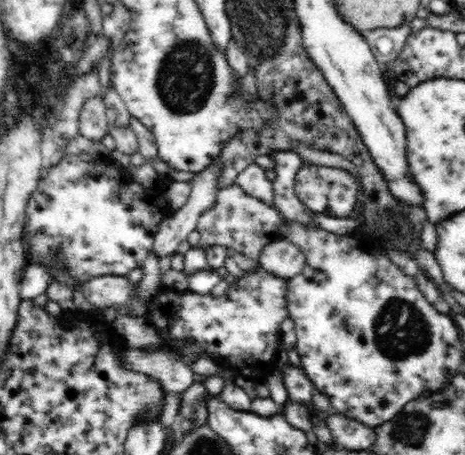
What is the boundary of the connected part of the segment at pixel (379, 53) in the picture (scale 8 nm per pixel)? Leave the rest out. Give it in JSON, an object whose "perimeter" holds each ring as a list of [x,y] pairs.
{"perimeter":[[[405,23],[395,28],[375,28],[375,30],[365,31],[364,37],[367,38],[367,44],[377,62],[380,65],[389,65],[403,50],[411,33],[411,27]]]}

